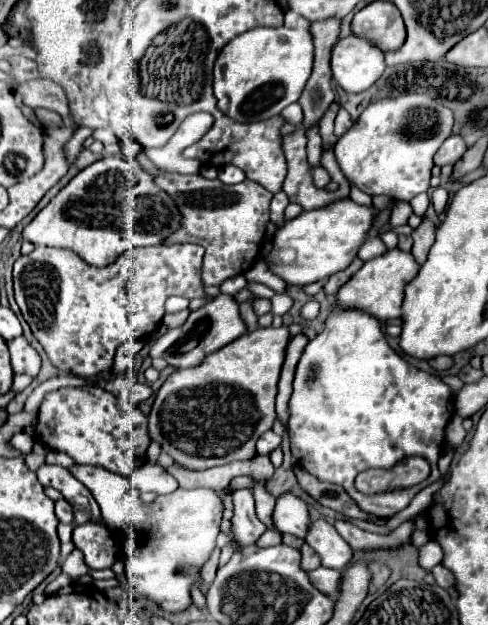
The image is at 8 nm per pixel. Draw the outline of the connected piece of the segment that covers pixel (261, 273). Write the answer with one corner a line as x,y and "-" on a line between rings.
258,261
247,272
244,277
248,282
262,283
273,289
277,294
286,292
286,283
280,277
276,276
265,261

